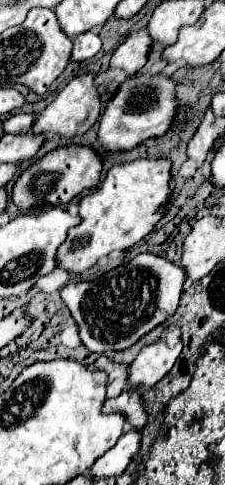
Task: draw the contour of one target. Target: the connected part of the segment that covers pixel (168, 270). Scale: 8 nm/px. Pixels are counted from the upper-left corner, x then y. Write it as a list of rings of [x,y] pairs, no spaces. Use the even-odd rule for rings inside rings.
[[[139,254],[93,282],[69,282],[61,290],[61,298],[79,328],[83,346],[95,354],[109,354],[131,348],[139,338],[173,316],[181,300],[183,282],[183,270],[177,264],[161,256]]]

